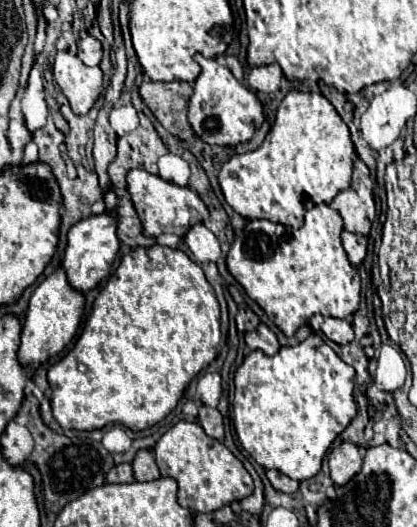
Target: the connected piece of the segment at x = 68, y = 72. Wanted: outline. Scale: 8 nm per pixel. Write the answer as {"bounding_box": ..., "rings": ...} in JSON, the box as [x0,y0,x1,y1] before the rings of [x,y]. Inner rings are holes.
{"bounding_box":[53,52,103,116],"rings":[[[57,52],[53,76],[61,92],[67,96],[75,114],[85,116],[103,90],[101,68],[85,66],[75,54]]]}

